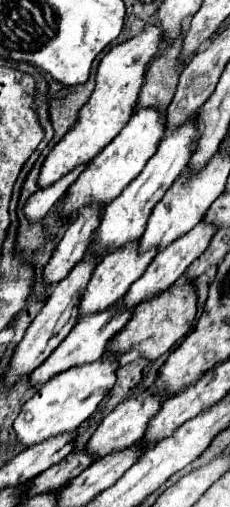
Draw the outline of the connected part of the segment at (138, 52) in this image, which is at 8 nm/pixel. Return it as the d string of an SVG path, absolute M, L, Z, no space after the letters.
M148 25L138 37L112 47L104 59L98 65L96 71L96 87L90 95L90 99L84 103L84 107L78 113L78 121L68 129L68 133L52 147L48 157L42 163L40 175L38 175L38 187L46 189L60 181L64 175L68 175L74 167L86 163L92 159L120 129L128 123L128 117L132 117L134 103L138 99L138 91L144 83L144 73L152 61L152 55L158 51L160 43L160 29Z

